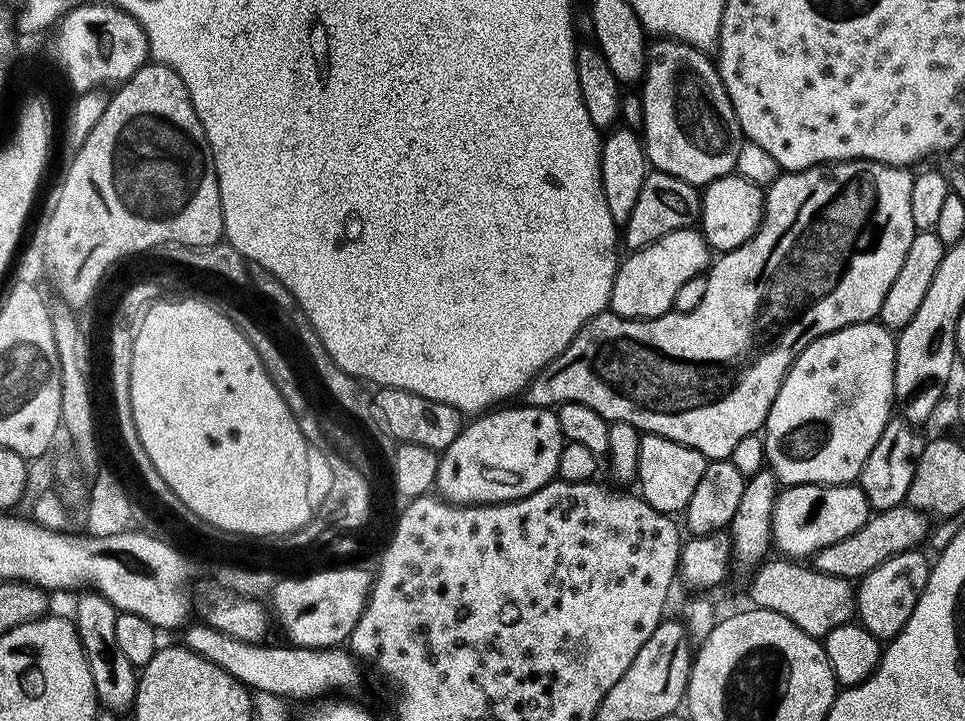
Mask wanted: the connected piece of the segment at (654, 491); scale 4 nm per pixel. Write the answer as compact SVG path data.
M641 435L640 453L634 469L638 484L640 480L639 495L649 508L669 514L683 513L698 482L702 482L702 474L709 462L698 450L682 446L670 438Z

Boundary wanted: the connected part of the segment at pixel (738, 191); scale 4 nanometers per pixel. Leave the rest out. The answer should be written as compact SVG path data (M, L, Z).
M739 174L718 178L703 189L698 224L713 253L733 252L758 231L764 220L764 194L761 185Z

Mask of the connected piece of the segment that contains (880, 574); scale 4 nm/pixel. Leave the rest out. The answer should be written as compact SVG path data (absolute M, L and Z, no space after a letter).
M920 550L903 552L891 556L882 566L870 570L856 588L856 616L870 634L874 634L881 642L893 640L906 626L910 614L914 614L914 606L918 606L918 598L928 581L930 560Z

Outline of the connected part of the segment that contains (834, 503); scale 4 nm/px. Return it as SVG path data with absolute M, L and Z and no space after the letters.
M859 483L793 484L776 497L772 514L771 543L781 557L797 562L807 561L834 542L842 542L868 521L868 499Z

